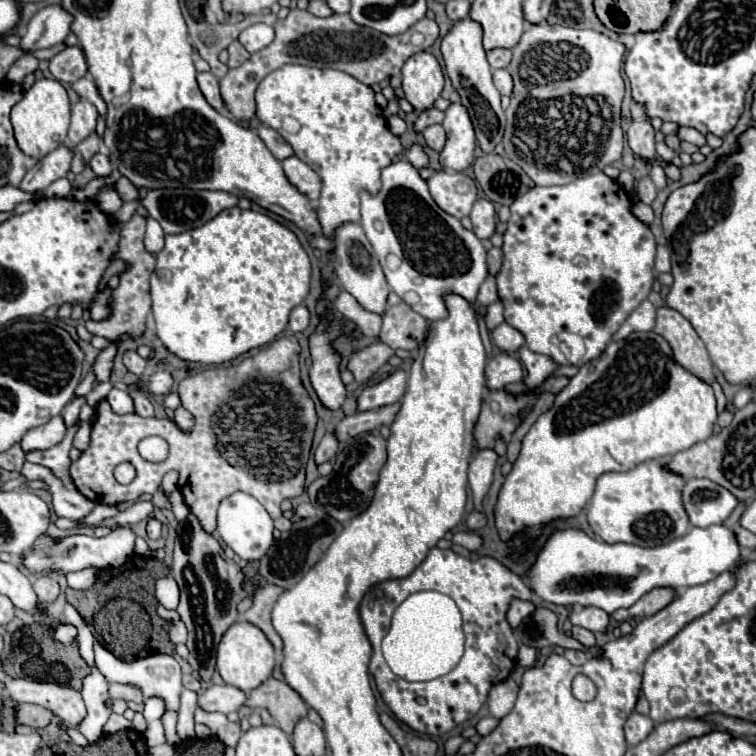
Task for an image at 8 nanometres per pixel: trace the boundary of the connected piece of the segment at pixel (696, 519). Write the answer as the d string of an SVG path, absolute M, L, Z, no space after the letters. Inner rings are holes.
M688 479L682 491L682 503L694 527L722 523L738 505L736 497L710 479Z

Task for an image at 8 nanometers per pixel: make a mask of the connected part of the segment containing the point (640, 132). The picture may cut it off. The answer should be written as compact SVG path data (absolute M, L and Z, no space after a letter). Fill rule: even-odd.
M632 103L632 125L628 129L628 145L644 161L654 161L656 151L654 151L654 129L650 125L650 119L644 115L644 107L638 103Z

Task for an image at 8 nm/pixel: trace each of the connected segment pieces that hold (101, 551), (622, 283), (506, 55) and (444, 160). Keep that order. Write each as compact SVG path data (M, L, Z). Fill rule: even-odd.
M118 527L114 529L110 535L96 539L96 537L84 537L84 535L76 535L76 537L66 537L60 543L54 543L50 537L42 535L34 547L26 553L24 565L30 571L44 571L44 569L56 569L62 573L70 573L70 571L78 571L78 569L86 569L86 567L96 567L96 569L108 569L108 567L120 567L126 563L126 559L132 555L134 551L134 541L136 541L136 533L130 527Z
M602 171L568 185L534 187L510 205L512 217L504 233L504 259L496 281L500 301L504 303L504 319L526 337L530 351L566 365L564 355L554 349L550 339L560 331L570 331L584 339L586 355L582 363L588 363L606 349L618 327L648 297L654 283L656 241L648 225L640 223L630 209L632 203L624 189Z
M504 49L488 51L488 63L492 69L506 69L510 65L510 59L512 59L512 51L504 51Z
M452 101L452 105L444 111L442 127L446 129L446 145L440 153L440 163L446 169L464 171L474 161L476 137L470 115L460 101Z

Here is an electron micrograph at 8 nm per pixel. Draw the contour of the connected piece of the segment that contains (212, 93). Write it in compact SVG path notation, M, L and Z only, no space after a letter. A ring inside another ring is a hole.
M198 73L198 87L204 95L204 99L208 101L210 107L214 107L216 111L224 113L224 103L220 99L220 91L218 91L218 79L212 73Z

